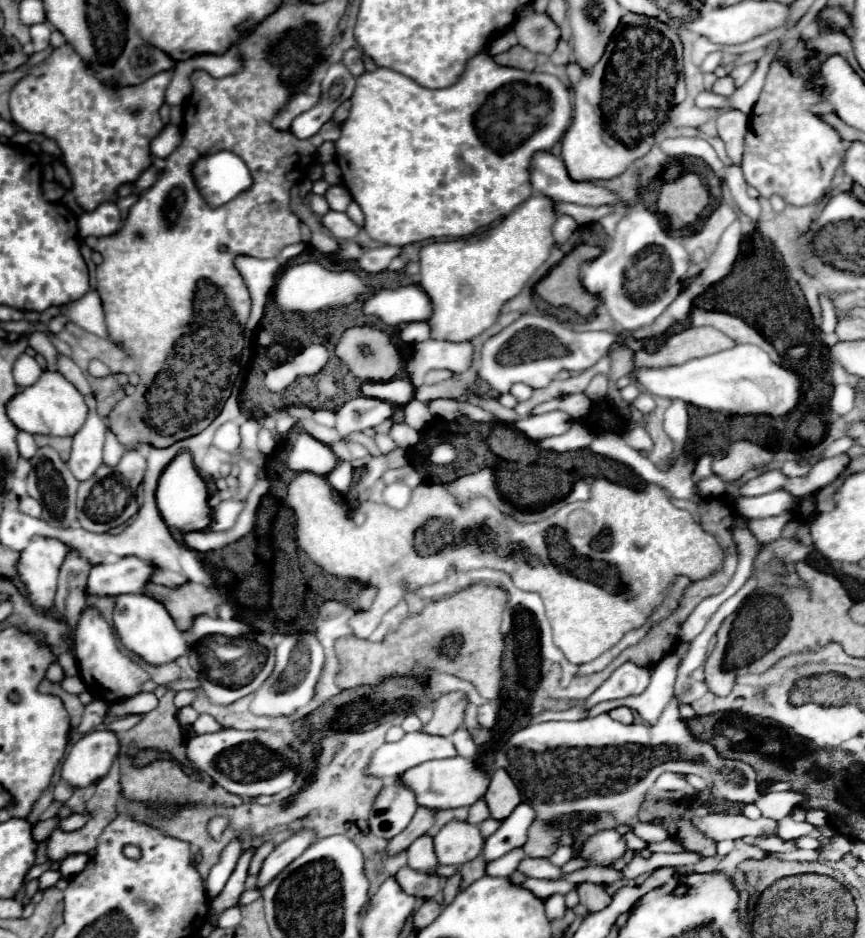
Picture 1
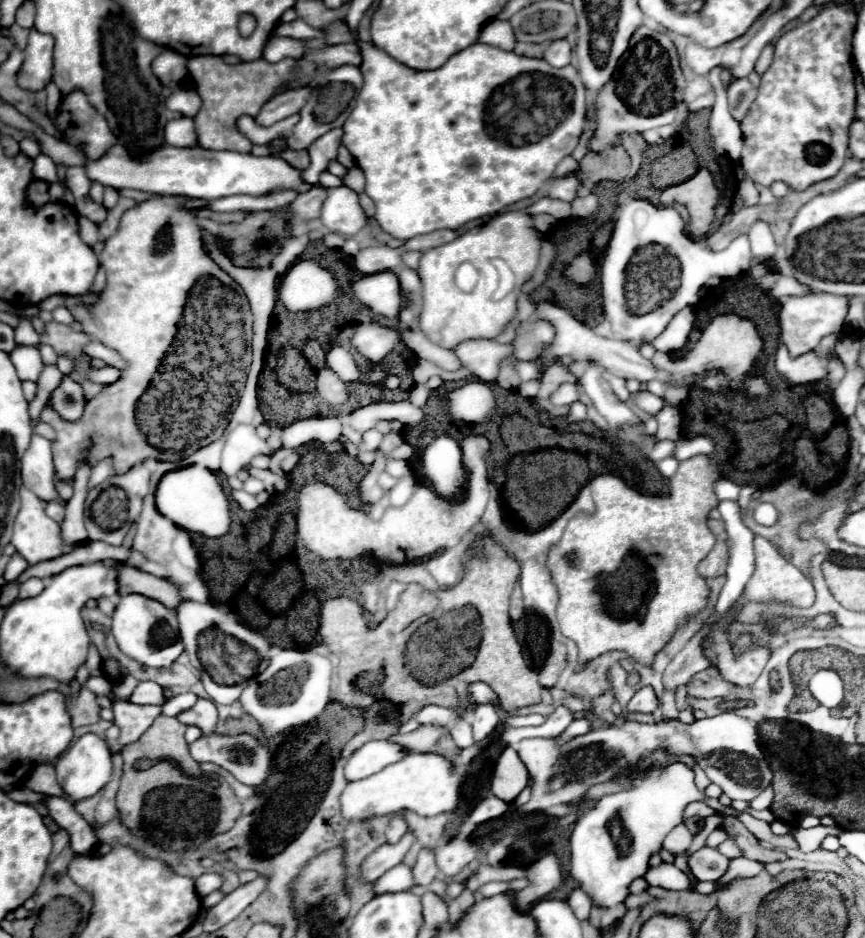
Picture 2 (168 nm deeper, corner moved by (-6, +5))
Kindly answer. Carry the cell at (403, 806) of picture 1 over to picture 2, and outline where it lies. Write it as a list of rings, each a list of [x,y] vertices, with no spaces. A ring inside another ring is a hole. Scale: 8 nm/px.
[[[393,815],[393,819],[390,821],[390,829],[387,830],[387,842],[396,843],[407,832],[407,823],[401,816]]]

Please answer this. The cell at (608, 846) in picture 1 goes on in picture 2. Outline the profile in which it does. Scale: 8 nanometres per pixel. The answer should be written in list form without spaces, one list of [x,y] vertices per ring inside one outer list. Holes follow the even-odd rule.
[[[673,763],[669,767],[655,767],[651,771],[639,771],[639,773],[633,773],[629,775],[629,779],[633,781],[633,789],[629,791],[621,791],[621,793],[613,793],[613,795],[605,795],[597,801],[597,805],[587,811],[575,825],[573,833],[571,833],[571,871],[569,875],[581,883],[581,889],[593,899],[593,903],[597,905],[603,905],[603,907],[611,907],[611,905],[617,905],[621,901],[625,901],[627,897],[627,887],[633,879],[641,877],[647,867],[649,867],[649,857],[653,853],[657,853],[661,849],[661,841],[663,837],[675,827],[681,823],[681,813],[685,809],[687,803],[691,801],[699,801],[699,799],[705,799],[705,795],[695,787],[695,781],[693,781],[693,769],[685,767],[683,763]],[[611,821],[619,821],[623,831],[629,835],[631,839],[631,845],[627,851],[621,851],[611,833],[609,833],[609,823]]]

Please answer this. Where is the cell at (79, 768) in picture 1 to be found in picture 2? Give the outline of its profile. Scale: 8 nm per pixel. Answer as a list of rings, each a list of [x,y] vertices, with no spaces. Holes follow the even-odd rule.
[[[85,733],[63,755],[57,757],[55,769],[57,769],[59,785],[63,785],[65,793],[71,799],[75,799],[75,801],[87,799],[87,797],[95,795],[103,785],[107,785],[111,781],[111,773],[113,773],[111,747],[109,747],[105,737],[95,735],[95,733]]]

